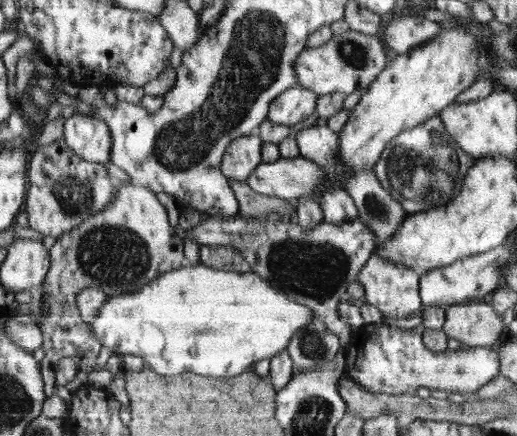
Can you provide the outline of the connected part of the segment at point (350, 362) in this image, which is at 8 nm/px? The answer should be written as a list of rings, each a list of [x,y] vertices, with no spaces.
[[[392,322],[365,324],[353,333],[353,338],[346,347],[346,372],[352,379],[362,384],[368,391],[374,393],[405,394],[415,393],[421,386],[433,390],[444,390],[445,392],[457,391],[460,393],[477,391],[491,378],[500,372],[500,356],[495,348],[491,347],[468,347],[467,350],[445,349],[436,353],[425,347],[423,332],[426,327],[421,322],[412,330],[401,330]]]

